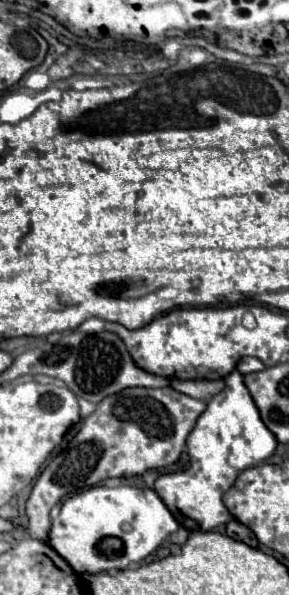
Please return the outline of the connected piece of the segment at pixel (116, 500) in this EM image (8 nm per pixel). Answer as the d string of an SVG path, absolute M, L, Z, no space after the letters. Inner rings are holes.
M93 486L63 502L47 542L77 574L101 574L141 562L177 528L179 522L151 488Z

